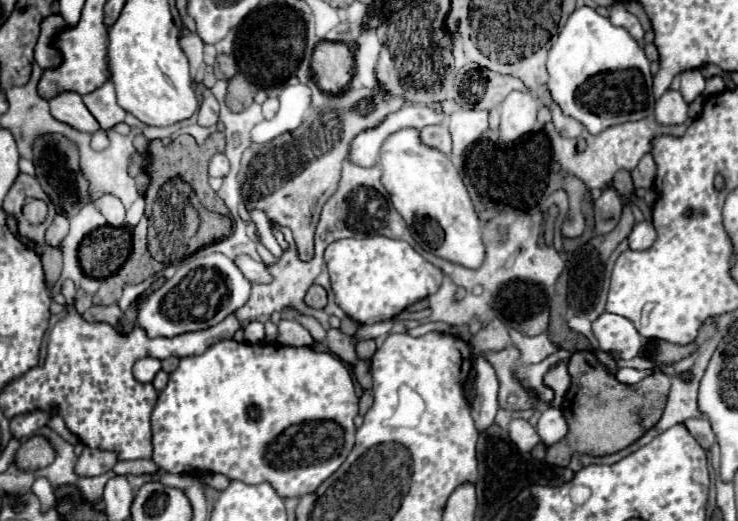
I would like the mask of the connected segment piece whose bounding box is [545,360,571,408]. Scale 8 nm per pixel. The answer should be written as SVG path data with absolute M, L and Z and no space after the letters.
M567 360L555 364L555 366L551 366L551 368L547 370L547 374L545 374L545 384L555 390L555 404L551 404L551 406L559 408L565 392L569 390L569 384L571 384L571 376L569 376L569 372L567 372Z

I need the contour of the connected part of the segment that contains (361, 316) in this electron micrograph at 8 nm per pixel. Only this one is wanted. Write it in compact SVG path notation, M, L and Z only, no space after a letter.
M387 236L337 240L327 246L325 262L337 306L359 324L395 318L407 306L435 294L443 280L443 272L415 252L409 242Z

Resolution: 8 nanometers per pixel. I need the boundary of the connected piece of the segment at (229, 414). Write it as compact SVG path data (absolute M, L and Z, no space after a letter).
M221 340L219 344L207 348L201 356L183 358L177 370L169 376L167 388L159 394L159 400L153 408L151 426L153 426L153 462L171 474L207 474L219 472L225 474L229 480L243 480L245 484L261 484L263 480L269 482L281 498L289 496L305 496L315 492L315 488L327 480L349 456L355 444L355 424L353 418L357 416L357 394L353 388L353 380L345 362L341 362L331 352L315 352L311 348L295 348L295 346L279 346L279 344L245 344L237 340Z

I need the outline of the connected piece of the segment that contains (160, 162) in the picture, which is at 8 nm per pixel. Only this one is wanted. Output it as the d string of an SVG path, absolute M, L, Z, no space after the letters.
M213 132L201 144L201 148L197 146L197 142L193 140L193 136L189 136L189 134L183 134L183 136L179 136L177 140L169 142L169 144L163 144L161 140L151 140L149 142L149 166L147 166L147 174L149 174L151 180L149 180L149 188L147 188L147 196L145 196L145 200L147 200L147 212L149 212L149 208L151 208L151 204L153 204L155 196L157 196L157 190L167 182L169 176L173 176L173 174L175 176L187 174L187 182L193 186L193 190L199 196L199 200L203 200L203 206L207 206L207 208L211 208L215 212L223 212L223 214L229 216L229 210L223 204L223 200L207 184L207 162L209 162L209 158L213 154L223 152L223 148L225 148L225 136L223 136L223 132Z

